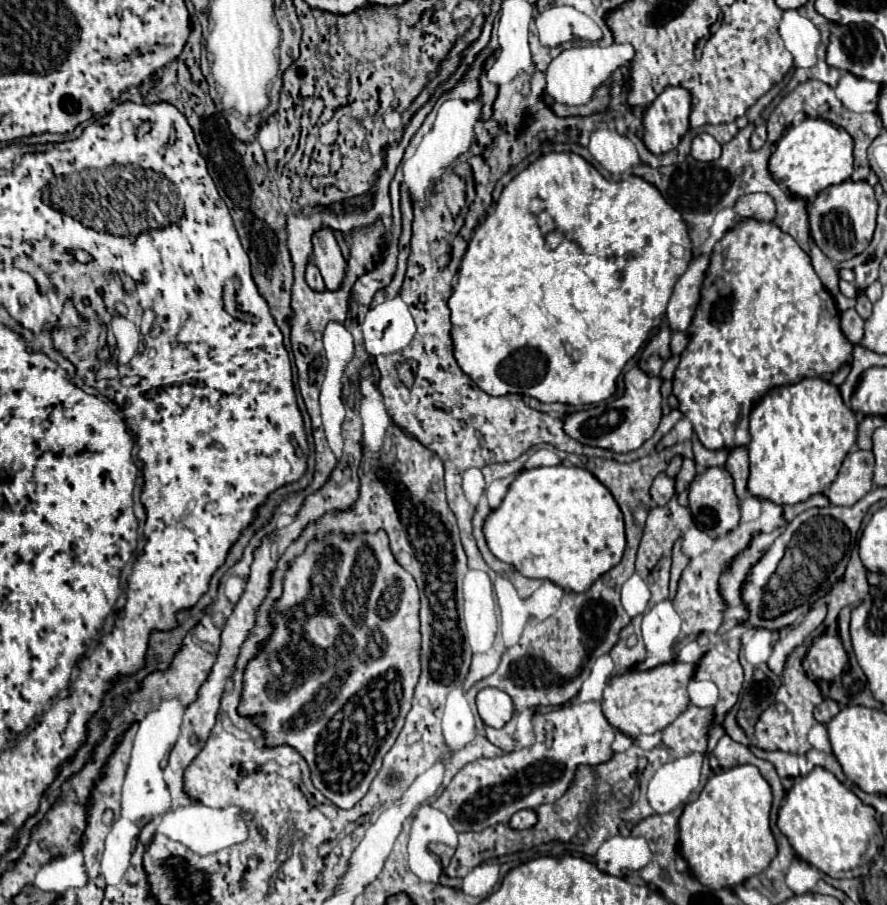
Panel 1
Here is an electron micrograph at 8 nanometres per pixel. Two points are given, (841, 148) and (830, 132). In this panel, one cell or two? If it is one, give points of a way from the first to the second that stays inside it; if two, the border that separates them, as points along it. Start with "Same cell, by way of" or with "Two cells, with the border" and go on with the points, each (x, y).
Same cell, by way of (838, 140)

